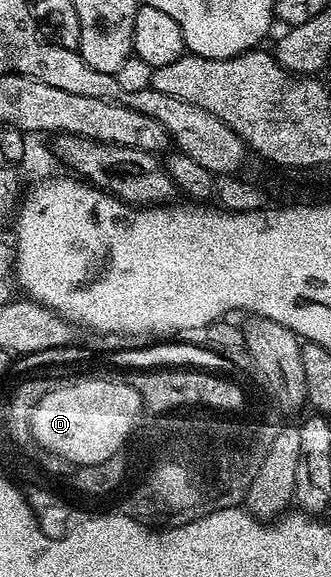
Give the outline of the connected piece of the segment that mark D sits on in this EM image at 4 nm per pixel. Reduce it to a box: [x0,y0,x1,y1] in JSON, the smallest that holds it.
[32,378,143,467]

